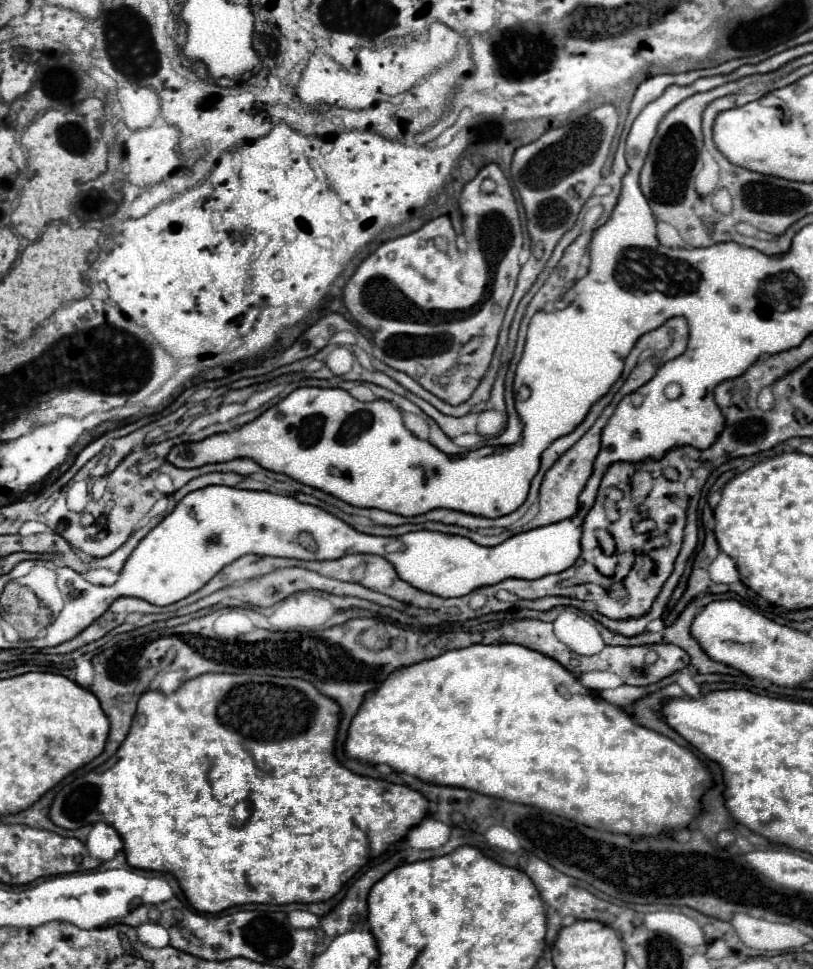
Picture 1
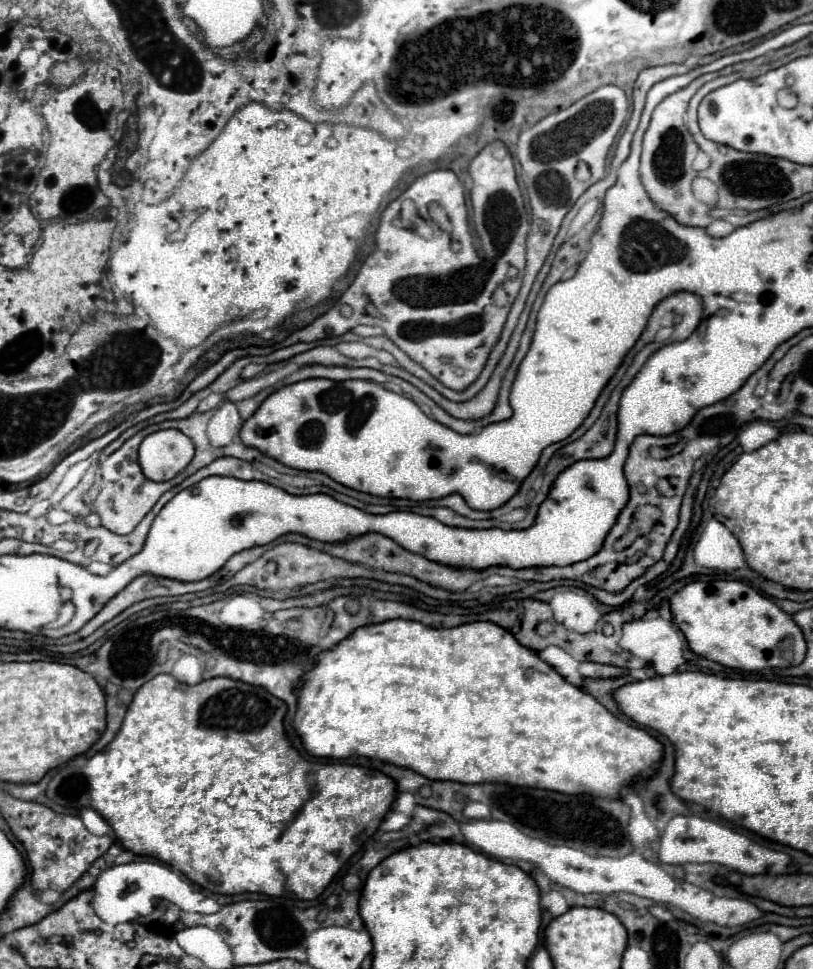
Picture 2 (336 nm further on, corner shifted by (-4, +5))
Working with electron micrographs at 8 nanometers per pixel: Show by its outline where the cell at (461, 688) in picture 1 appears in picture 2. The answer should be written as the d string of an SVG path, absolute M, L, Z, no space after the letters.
M388 619L382 623L372 623L354 629L346 639L342 639L332 649L326 649L314 657L314 667L300 677L300 687L294 689L298 699L296 715L292 719L294 731L300 735L304 749L312 757L326 757L326 759L346 759L352 755L380 759L398 767L412 769L428 779L438 781L458 781L458 783L508 783L518 787L538 787L550 789L558 793L594 793L596 797L618 797L620 787L626 787L634 775L648 777L652 775L652 763L662 759L662 745L644 729L632 727L626 721L614 717L604 705L594 701L586 691L580 687L570 685L560 677L548 663L538 659L532 649L520 645L512 633L502 629L496 623L466 623L450 629L436 629L428 627L418 621L410 619Z

